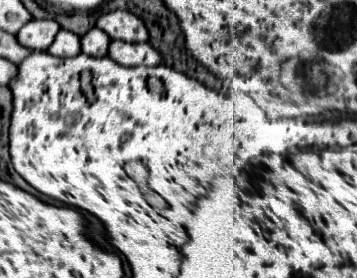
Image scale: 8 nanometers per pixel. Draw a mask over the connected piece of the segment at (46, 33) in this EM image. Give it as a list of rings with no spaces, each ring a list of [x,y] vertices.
[[[30,20],[18,34],[18,42],[26,48],[34,50],[46,50],[52,40],[56,38],[60,30],[60,24],[56,20]]]

